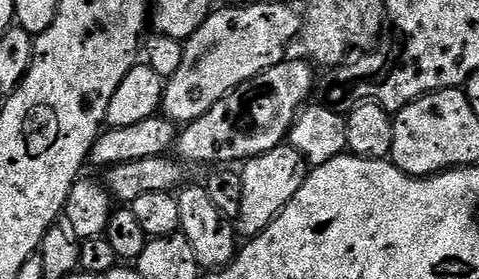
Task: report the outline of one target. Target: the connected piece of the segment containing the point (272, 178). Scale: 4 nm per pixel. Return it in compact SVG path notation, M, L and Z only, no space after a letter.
M291 143L282 144L274 151L266 151L266 155L251 157L249 161L243 162L240 173L242 211L234 219L237 234L244 239L259 237L288 206L290 199L302 191L302 183L306 183L309 172L308 161Z

